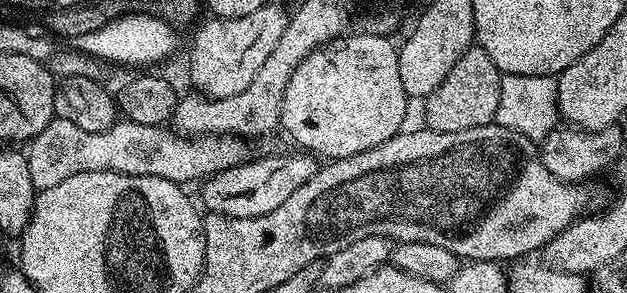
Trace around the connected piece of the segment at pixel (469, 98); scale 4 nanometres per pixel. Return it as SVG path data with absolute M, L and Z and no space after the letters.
M471 47L468 51L464 51L464 55L460 55L460 59L456 62L456 67L448 71L448 79L444 79L444 83L440 83L440 87L436 87L436 91L432 91L432 95L425 98L425 128L433 129L435 133L443 133L444 131L468 131L468 127L491 124L496 115L496 107L500 104L500 83L503 76L503 73L496 67L496 63L488 59L484 50Z

